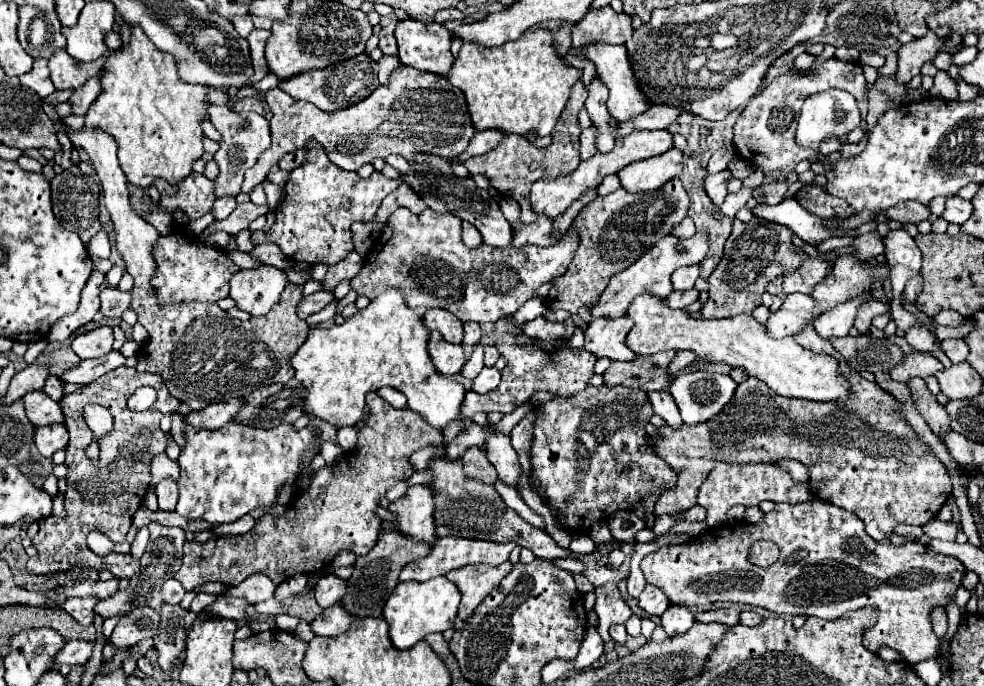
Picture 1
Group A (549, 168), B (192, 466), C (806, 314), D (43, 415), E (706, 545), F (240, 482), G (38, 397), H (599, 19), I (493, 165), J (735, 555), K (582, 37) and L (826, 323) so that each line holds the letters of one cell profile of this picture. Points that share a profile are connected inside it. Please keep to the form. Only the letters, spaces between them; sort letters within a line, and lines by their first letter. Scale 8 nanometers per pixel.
A I
B F
C
D G
E J
H K
L

